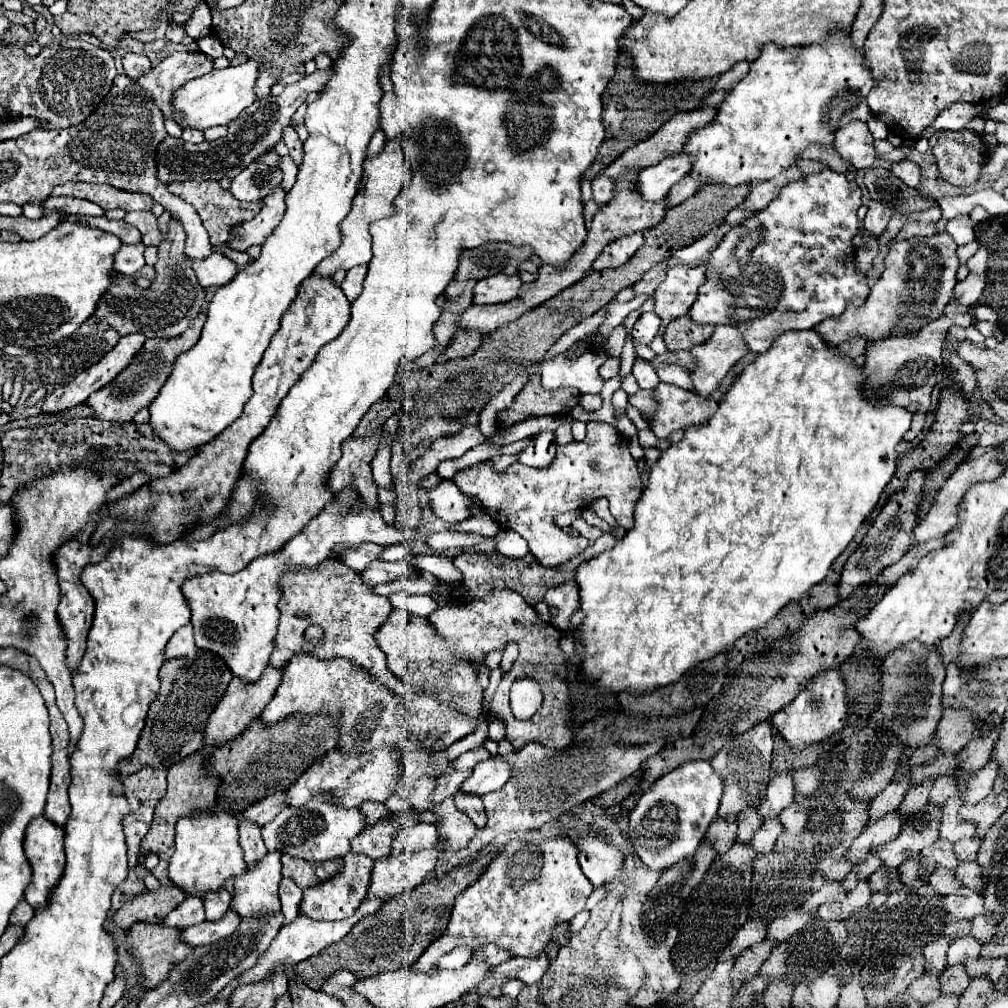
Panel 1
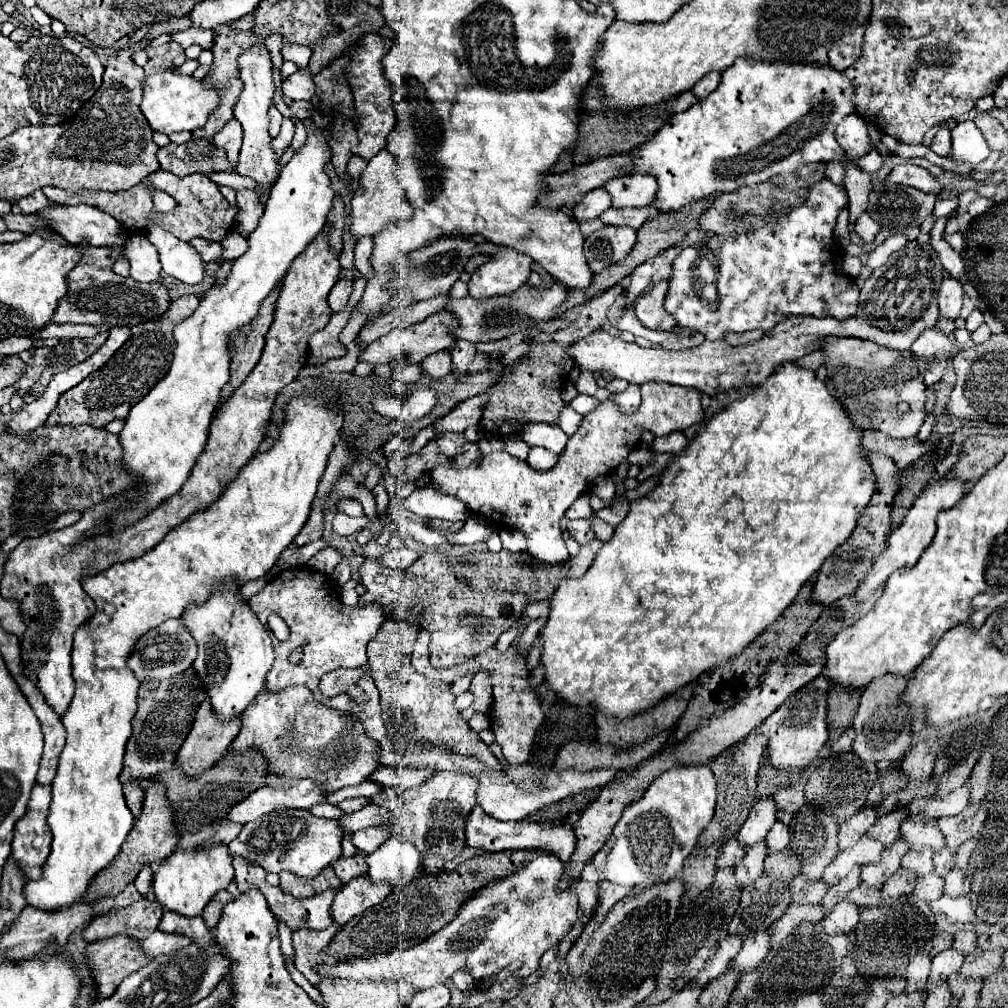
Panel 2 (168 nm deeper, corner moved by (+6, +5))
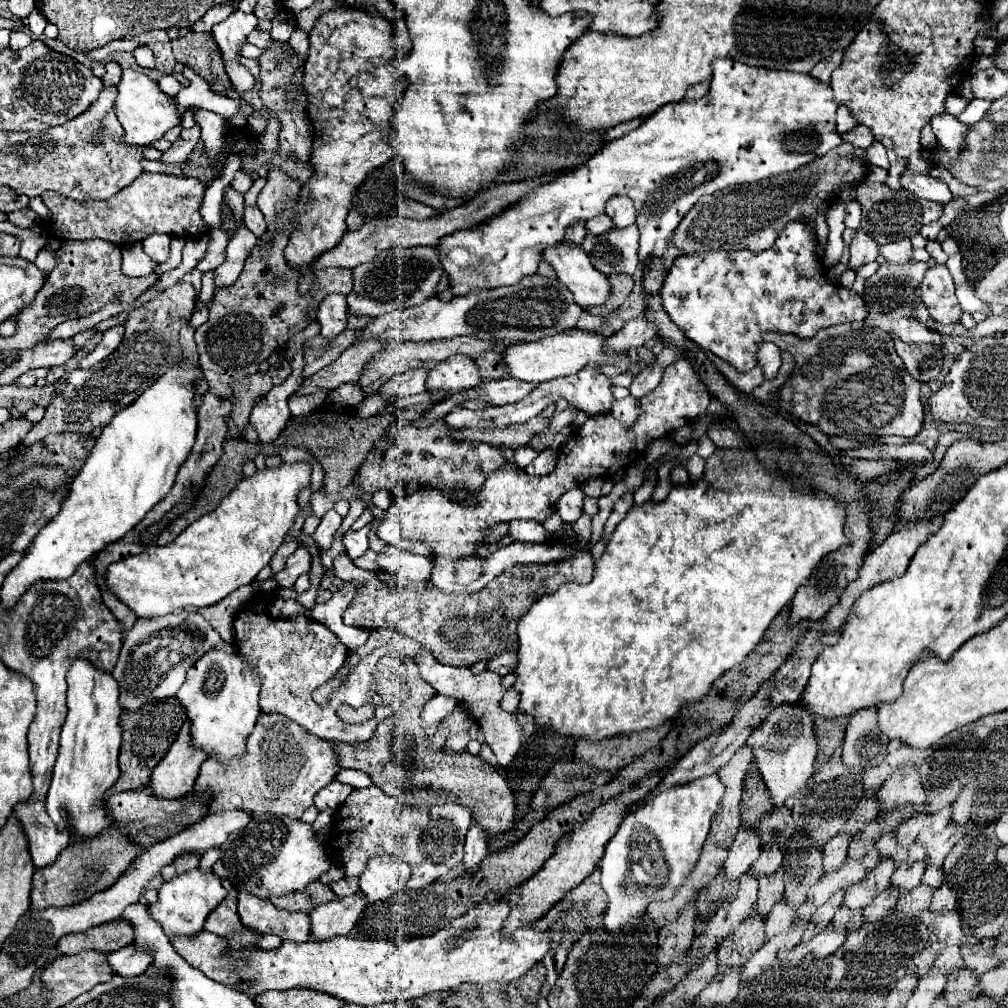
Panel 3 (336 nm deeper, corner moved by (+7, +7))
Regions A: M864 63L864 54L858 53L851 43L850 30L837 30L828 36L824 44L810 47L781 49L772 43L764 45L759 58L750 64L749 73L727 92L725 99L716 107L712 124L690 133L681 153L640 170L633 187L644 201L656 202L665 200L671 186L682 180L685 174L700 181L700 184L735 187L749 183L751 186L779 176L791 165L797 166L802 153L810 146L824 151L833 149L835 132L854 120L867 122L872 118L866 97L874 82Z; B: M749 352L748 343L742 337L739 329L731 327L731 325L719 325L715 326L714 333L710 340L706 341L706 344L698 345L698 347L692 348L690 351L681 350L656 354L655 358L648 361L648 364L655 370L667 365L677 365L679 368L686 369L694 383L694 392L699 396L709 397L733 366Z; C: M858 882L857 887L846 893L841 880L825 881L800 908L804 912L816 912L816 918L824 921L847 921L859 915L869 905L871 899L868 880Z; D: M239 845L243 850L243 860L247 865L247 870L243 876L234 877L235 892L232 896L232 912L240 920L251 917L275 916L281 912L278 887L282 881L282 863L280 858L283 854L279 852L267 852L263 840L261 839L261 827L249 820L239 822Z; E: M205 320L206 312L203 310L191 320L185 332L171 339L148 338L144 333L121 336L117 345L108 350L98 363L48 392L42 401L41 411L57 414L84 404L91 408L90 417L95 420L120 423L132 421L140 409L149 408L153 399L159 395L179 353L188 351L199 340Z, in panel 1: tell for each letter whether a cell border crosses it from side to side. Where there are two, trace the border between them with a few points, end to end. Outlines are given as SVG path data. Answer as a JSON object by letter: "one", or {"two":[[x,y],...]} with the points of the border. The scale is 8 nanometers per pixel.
{"A":{"two":[[681,152],[691,157],[688,174]]},"B":{"two":[[690,351],[695,360],[695,367],[690,374]]},"C":{"two":[[847,893],[840,901],[823,904],[817,911]]},"D":{"two":[[268,852],[252,868],[247,870]]},"E":{"two":[[147,337],[141,348],[130,359],[130,362],[111,380],[97,388],[84,403]]}}

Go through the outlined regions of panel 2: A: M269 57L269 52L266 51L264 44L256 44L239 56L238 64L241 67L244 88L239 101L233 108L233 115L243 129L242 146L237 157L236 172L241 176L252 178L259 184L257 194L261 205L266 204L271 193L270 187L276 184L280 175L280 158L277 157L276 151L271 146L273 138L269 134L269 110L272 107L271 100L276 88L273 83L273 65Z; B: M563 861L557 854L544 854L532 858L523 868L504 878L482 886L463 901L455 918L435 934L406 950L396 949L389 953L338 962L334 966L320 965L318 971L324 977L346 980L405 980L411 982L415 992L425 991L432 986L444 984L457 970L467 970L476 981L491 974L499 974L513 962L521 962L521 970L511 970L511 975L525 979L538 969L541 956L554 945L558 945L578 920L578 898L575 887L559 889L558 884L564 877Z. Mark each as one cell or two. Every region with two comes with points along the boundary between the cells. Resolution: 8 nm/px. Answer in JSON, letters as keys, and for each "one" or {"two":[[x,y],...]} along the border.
{"A":"one","B":"one"}

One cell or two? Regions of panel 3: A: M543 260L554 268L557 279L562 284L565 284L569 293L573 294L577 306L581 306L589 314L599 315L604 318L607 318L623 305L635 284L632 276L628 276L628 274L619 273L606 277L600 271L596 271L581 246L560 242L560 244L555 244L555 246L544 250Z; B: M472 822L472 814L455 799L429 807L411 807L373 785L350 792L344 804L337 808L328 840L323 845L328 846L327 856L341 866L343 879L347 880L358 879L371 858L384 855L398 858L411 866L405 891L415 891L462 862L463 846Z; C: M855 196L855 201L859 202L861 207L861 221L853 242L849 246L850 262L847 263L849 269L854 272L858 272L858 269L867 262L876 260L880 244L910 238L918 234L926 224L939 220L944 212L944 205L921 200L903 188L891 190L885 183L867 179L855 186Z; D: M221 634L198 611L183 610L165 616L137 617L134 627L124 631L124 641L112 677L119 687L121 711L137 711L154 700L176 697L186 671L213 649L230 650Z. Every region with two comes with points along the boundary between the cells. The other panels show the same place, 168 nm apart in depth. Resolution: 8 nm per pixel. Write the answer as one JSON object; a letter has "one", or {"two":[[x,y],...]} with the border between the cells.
{"A":{"two":[[608,277],[610,291],[605,303],[589,307],[586,310]]},"B":"one","C":{"two":[[859,229],[861,228],[865,231],[878,245]]},"D":"one"}

